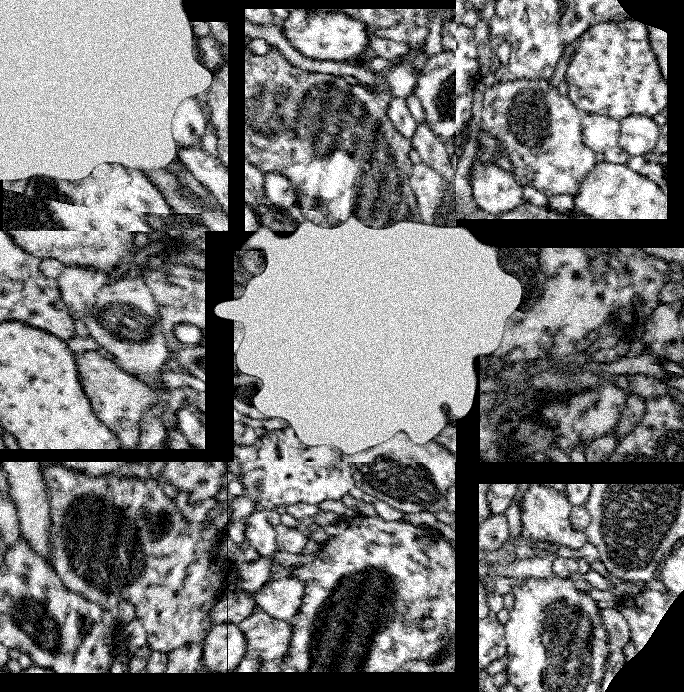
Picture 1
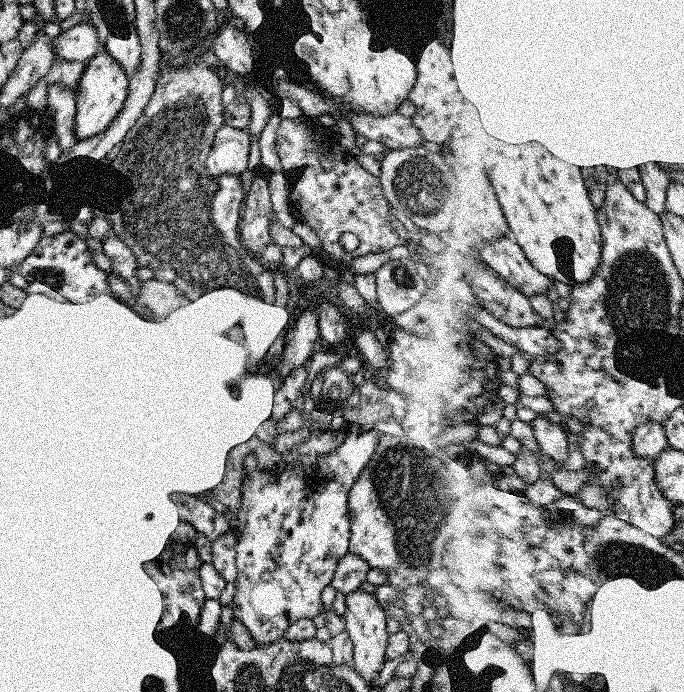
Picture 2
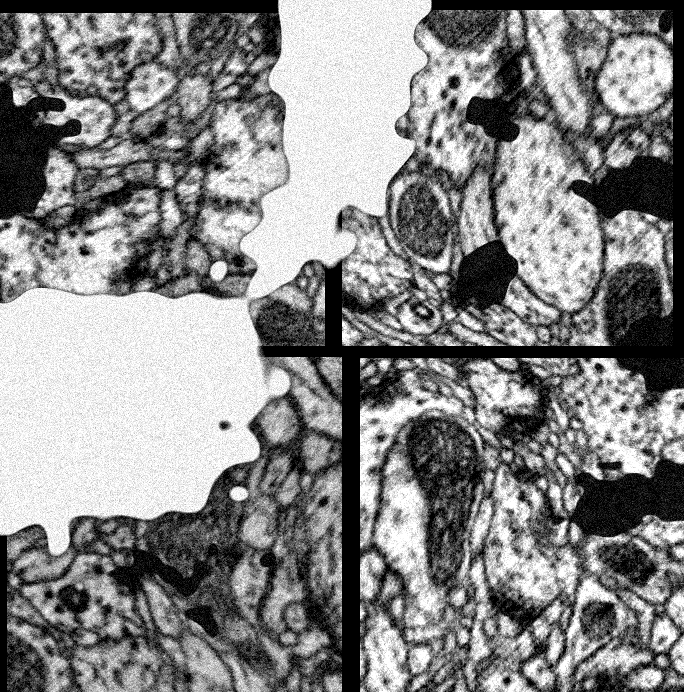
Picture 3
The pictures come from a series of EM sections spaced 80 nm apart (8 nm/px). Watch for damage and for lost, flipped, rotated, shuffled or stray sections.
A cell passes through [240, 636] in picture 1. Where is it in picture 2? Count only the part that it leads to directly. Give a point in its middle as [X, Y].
[678, 476]

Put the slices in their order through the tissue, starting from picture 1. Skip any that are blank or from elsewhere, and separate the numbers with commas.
1, 2, 3

